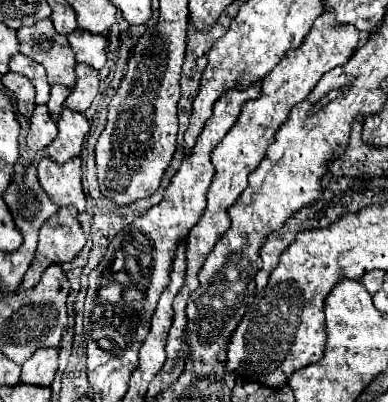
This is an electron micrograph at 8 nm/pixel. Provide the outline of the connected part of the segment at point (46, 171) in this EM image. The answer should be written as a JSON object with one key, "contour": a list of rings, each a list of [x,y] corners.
{"contour":[[[40,158],[38,178],[44,190],[52,196],[58,206],[74,204],[78,212],[86,210],[86,196],[82,192],[82,170],[80,158],[72,158],[64,164],[56,164],[52,158]]]}

